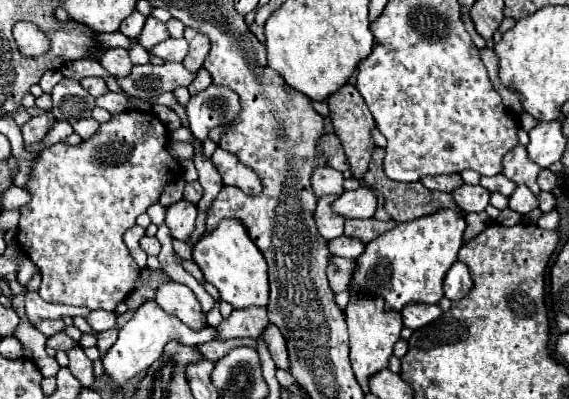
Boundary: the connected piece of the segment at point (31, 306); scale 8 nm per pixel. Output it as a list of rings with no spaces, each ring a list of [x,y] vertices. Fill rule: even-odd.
[[[26,292],[26,314],[30,322],[40,318],[62,318],[62,316],[87,317],[91,310],[86,307],[60,306],[44,302],[36,292]]]

